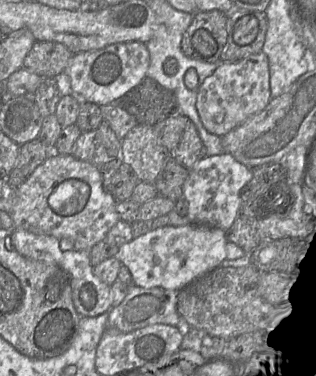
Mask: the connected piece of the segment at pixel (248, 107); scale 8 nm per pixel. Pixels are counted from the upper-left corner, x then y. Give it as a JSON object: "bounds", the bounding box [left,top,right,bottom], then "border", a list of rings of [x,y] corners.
{"bounds":[184,52,269,137],"border":[[[260,52],[236,62],[215,64],[218,65],[216,70],[200,85],[195,69],[186,72],[184,83],[188,89],[198,89],[196,109],[204,128],[222,137],[262,111],[269,103],[269,62],[267,56]]]}

